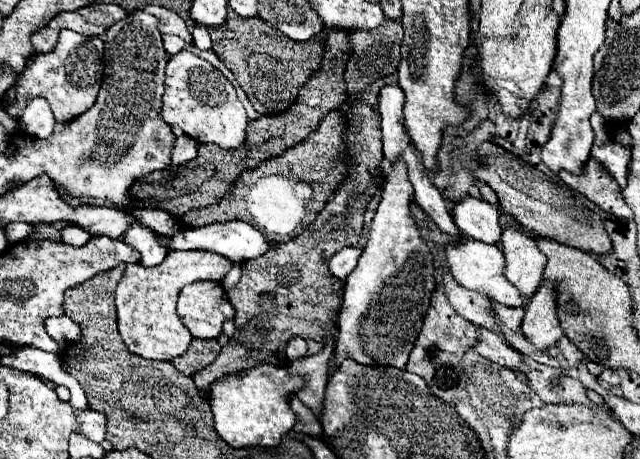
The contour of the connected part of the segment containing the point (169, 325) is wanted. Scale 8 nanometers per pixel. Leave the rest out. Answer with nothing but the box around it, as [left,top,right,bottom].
[116,251,232,361]

